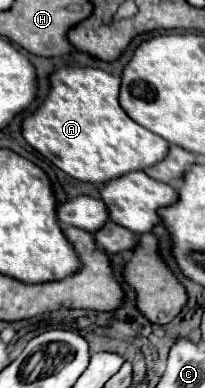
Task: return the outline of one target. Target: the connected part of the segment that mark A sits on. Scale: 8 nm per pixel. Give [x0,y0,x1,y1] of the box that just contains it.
[23,68,169,186]

